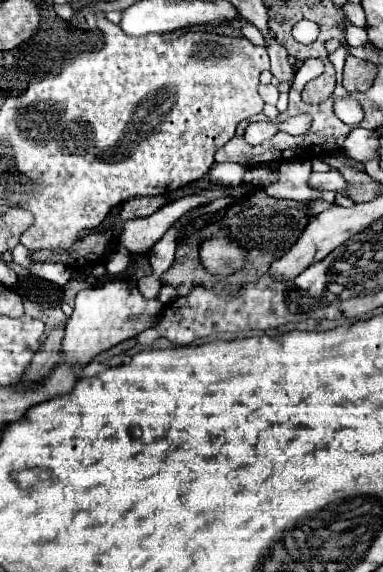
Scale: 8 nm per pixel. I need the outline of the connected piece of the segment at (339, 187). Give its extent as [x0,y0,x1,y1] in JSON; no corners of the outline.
[308,169,348,193]

